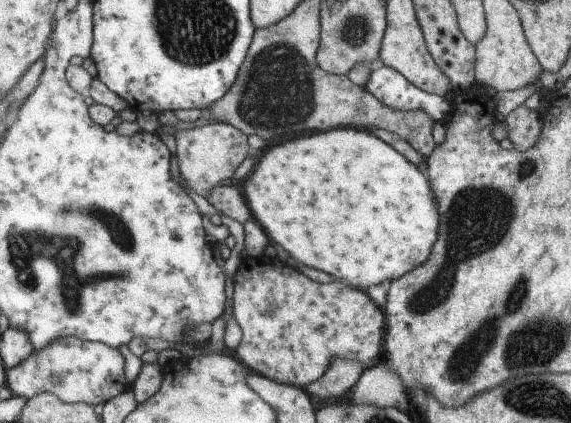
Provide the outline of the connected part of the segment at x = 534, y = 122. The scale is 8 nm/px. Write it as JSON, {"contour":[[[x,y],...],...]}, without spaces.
{"contour":[[[519,106],[505,117],[505,124],[509,130],[509,139],[520,152],[529,151],[541,140],[545,123],[540,114],[530,110],[528,106]]]}

